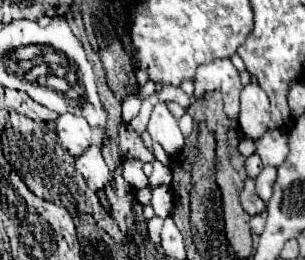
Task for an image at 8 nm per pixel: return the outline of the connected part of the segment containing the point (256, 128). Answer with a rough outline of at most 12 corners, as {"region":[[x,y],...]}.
{"region":[[259,84],[241,92],[239,126],[259,140],[269,130],[269,98]]}

